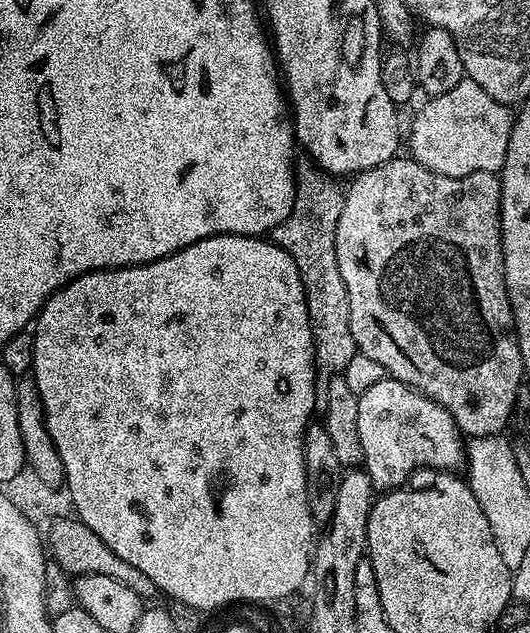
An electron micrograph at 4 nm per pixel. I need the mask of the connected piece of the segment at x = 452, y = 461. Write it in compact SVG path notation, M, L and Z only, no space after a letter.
M391 378L374 382L370 390L359 393L358 431L364 455L362 468L376 490L401 487L407 481L404 479L411 474L412 467L456 470L466 460L465 437L447 410Z

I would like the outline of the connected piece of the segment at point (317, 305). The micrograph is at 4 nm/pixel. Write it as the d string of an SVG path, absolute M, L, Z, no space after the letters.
M306 154L295 161L296 193L290 214L278 227L272 229L270 239L290 258L294 258L294 266L298 266L298 274L302 278L304 297L308 307L308 317L312 327L312 349L316 351L316 363L325 373L340 374L346 366L350 366L350 358L357 354L354 334L350 334L350 302L346 294L346 282L342 282L342 274L338 270L338 254L336 253L336 231L338 218L342 214L345 189L339 188L337 181L327 175Z

